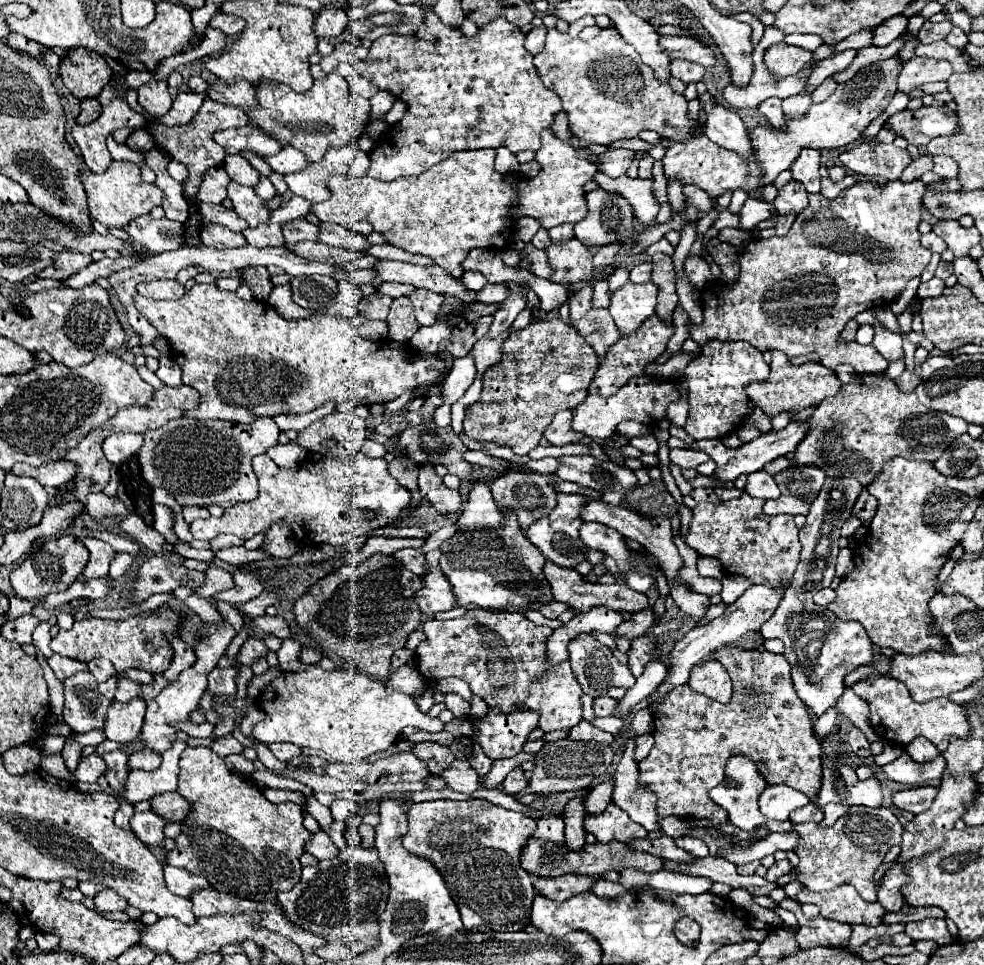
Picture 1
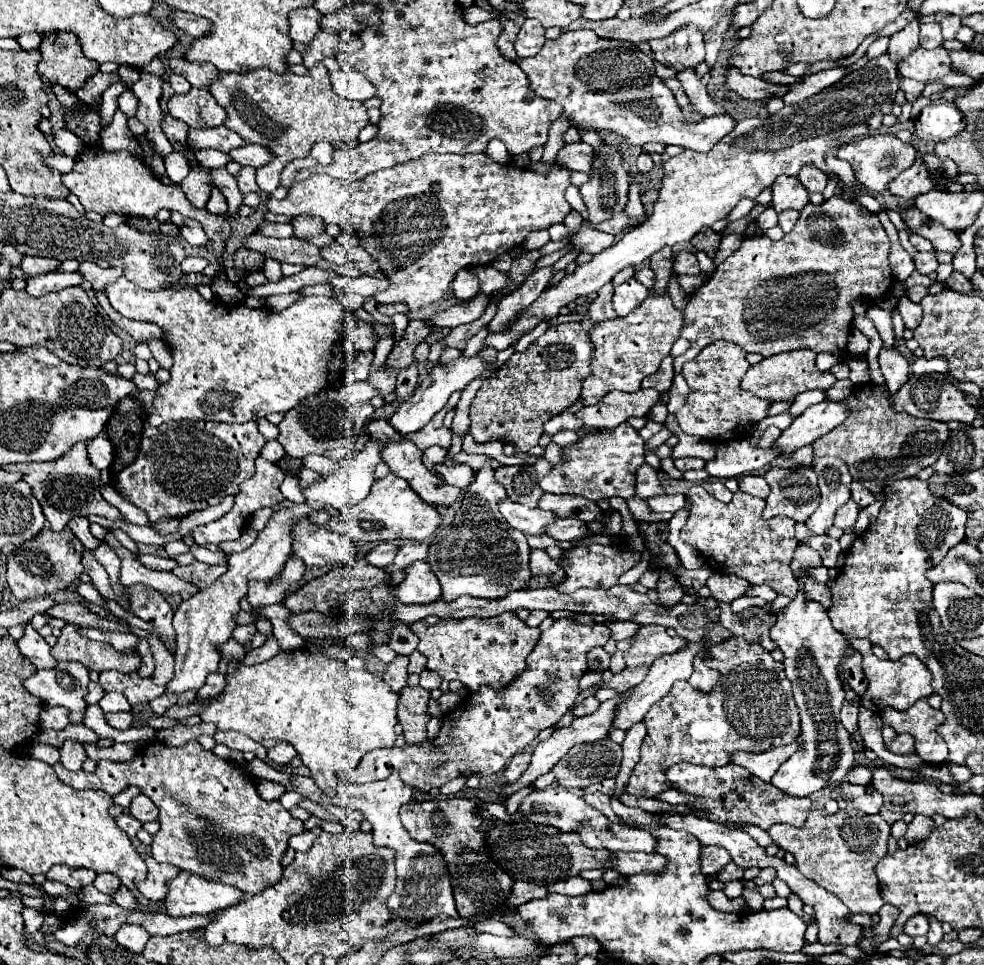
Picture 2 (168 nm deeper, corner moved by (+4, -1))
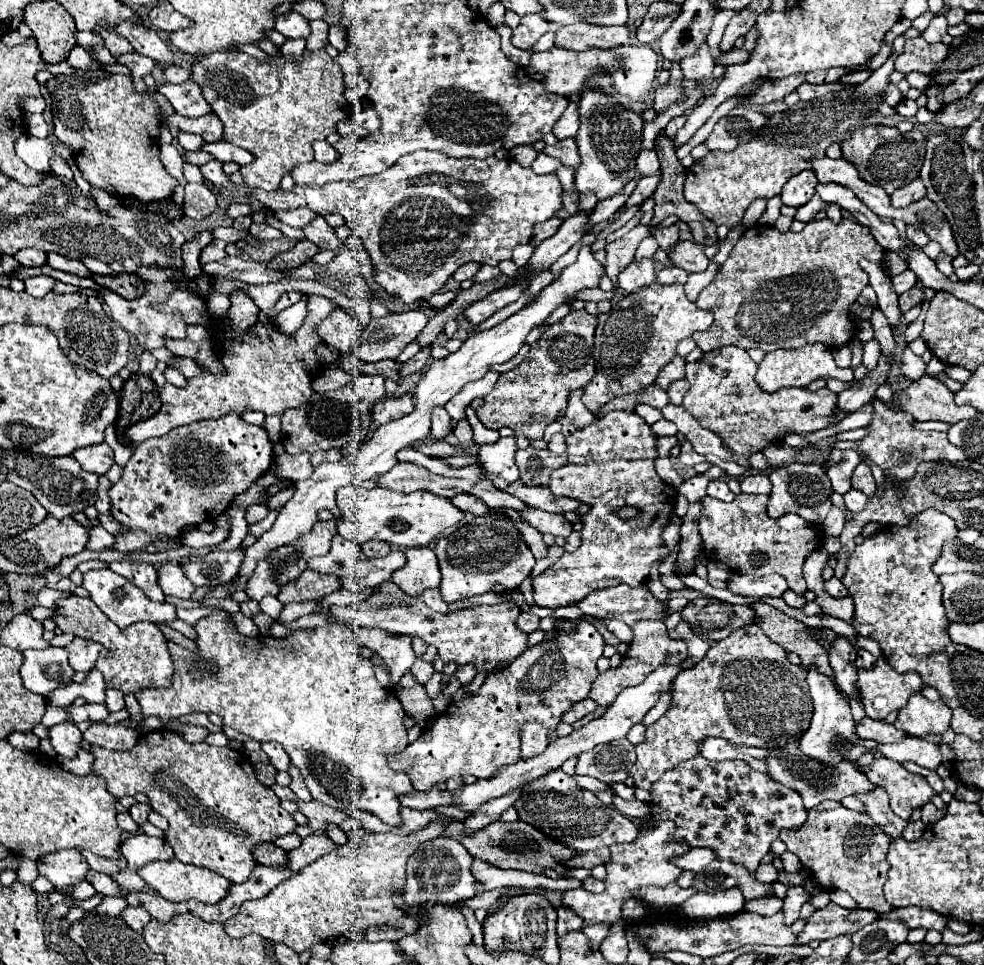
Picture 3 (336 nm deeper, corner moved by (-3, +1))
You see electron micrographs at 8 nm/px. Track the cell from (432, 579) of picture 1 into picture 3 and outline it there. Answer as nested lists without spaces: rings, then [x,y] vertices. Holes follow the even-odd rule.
[[[429,547],[405,549],[407,563],[393,571],[395,581],[407,595],[421,595],[425,589],[437,589],[441,585],[441,573],[435,553]]]

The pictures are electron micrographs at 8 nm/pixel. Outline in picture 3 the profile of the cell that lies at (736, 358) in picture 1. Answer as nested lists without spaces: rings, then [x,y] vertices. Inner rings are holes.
[[[721,347],[705,353],[699,361],[687,363],[689,391],[683,407],[709,431],[721,437],[723,445],[733,453],[733,461],[747,465],[753,453],[761,453],[771,443],[781,443],[787,435],[809,435],[841,423],[847,413],[837,409],[837,395],[827,387],[809,391],[805,387],[781,389],[777,393],[763,391],[755,381],[757,365],[741,347]]]

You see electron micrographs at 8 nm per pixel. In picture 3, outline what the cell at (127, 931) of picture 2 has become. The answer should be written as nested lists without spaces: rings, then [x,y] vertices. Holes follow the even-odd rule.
[[[125,907],[121,911],[121,917],[125,919],[125,923],[135,929],[137,933],[143,931],[143,927],[151,921],[151,915],[145,911],[145,909],[139,909],[139,907]]]

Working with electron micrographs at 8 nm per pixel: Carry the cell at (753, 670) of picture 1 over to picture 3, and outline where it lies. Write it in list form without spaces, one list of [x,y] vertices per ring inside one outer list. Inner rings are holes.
[[[745,625],[739,631],[731,633],[723,641],[715,641],[707,655],[693,667],[679,673],[673,681],[673,705],[671,709],[653,725],[647,727],[645,743],[637,745],[637,761],[629,771],[637,789],[651,791],[653,783],[663,777],[665,771],[677,763],[697,757],[699,745],[705,737],[729,737],[735,745],[749,747],[769,747],[785,745],[787,741],[797,741],[807,731],[811,721],[811,695],[807,693],[805,669],[791,665],[787,651],[773,643],[759,625]]]

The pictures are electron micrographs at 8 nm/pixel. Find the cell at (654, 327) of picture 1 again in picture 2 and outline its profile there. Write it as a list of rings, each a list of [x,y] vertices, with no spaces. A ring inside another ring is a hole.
[[[668,293],[650,295],[636,311],[626,317],[616,317],[612,321],[592,327],[590,339],[594,343],[592,355],[592,373],[582,381],[582,401],[584,405],[598,403],[606,393],[618,391],[636,391],[644,377],[658,371],[660,361],[670,353],[672,343],[680,337],[684,325],[682,311],[678,311]]]

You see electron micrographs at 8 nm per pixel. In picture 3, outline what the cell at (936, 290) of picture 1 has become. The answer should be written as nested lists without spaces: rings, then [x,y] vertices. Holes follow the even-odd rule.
[[[913,287],[907,293],[899,295],[899,309],[901,309],[901,313],[907,313],[911,307],[919,305],[921,301],[923,301],[923,291],[919,287]]]

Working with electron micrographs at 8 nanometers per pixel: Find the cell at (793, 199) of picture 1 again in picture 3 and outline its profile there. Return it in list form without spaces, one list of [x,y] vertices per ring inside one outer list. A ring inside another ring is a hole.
[[[801,171],[793,175],[783,185],[783,191],[781,191],[783,205],[789,205],[789,207],[805,205],[815,195],[815,185],[817,185],[817,177],[813,171]]]

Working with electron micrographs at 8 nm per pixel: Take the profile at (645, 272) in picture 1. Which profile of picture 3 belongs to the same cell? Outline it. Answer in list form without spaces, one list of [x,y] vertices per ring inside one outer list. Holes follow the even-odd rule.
[[[665,267],[657,273],[657,281],[663,285],[673,285],[673,283],[687,283],[689,273],[679,269],[679,267]]]

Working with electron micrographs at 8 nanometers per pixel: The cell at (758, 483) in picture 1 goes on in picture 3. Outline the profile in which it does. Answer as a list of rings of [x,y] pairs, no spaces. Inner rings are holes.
[[[749,475],[741,479],[741,491],[743,493],[771,493],[771,483],[767,475]]]

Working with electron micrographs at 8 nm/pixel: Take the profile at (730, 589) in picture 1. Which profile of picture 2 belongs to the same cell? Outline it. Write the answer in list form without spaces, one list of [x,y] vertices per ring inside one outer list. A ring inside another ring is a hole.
[[[760,585],[760,587],[752,587],[752,591],[748,591],[746,597],[760,597],[764,601],[772,601],[772,599],[776,599],[776,593],[770,587]]]

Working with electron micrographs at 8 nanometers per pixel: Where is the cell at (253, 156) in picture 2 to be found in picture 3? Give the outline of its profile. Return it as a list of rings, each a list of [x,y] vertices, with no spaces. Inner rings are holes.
[[[217,141],[217,143],[203,143],[201,145],[201,151],[209,153],[215,161],[221,161],[221,163],[227,163],[227,161],[233,161],[237,165],[247,165],[253,161],[253,155],[227,143],[227,141]]]

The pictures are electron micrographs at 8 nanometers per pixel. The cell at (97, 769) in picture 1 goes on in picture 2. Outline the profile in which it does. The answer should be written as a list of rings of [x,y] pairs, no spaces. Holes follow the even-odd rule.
[[[66,741],[60,747],[60,761],[68,771],[80,771],[86,759],[88,757],[84,755],[84,747],[76,741]]]

